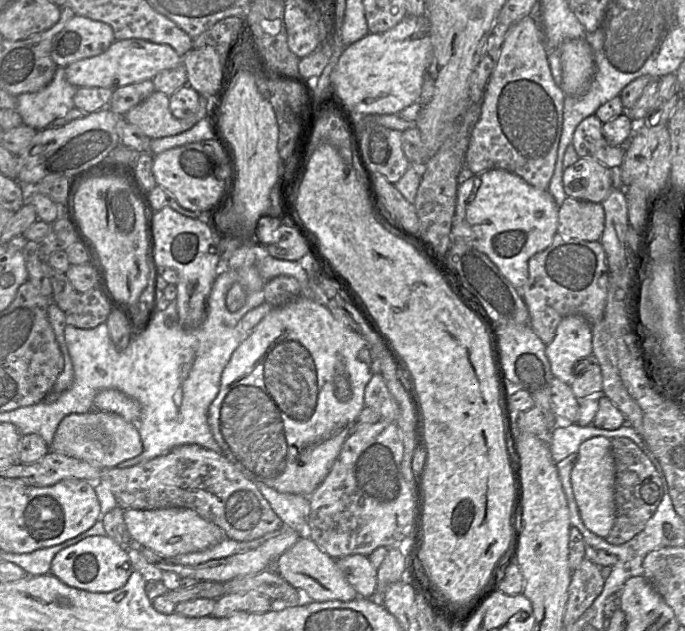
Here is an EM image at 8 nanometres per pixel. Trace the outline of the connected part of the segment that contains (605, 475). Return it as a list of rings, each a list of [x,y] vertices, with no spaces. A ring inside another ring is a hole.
[[[595,436],[584,441],[578,449],[570,479],[579,514],[585,527],[595,535],[606,538],[614,525],[616,516],[615,462],[612,455],[611,439]]]

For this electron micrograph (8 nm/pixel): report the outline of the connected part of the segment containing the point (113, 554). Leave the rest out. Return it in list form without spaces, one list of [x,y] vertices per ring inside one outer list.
[[[107,535],[88,536],[67,546],[53,558],[50,573],[68,586],[89,592],[111,592],[123,587],[133,572],[127,551]]]

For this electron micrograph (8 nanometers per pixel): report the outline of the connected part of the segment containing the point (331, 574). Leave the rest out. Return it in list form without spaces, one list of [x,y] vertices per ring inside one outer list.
[[[302,536],[275,561],[276,572],[296,589],[304,590],[315,602],[352,601],[359,597],[336,564],[336,559],[323,552],[308,536]]]

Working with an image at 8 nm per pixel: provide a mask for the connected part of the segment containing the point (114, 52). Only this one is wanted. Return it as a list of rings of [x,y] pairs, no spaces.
[[[143,39],[115,40],[103,53],[75,61],[65,67],[67,81],[78,87],[116,89],[153,77],[160,71],[173,69],[182,64],[182,57],[167,44],[157,44]]]

